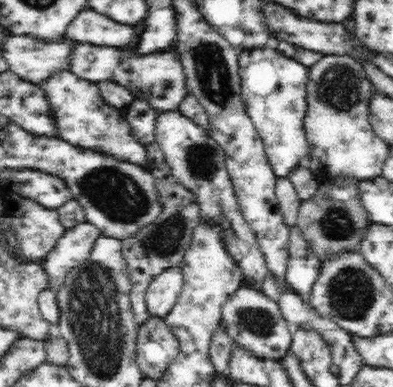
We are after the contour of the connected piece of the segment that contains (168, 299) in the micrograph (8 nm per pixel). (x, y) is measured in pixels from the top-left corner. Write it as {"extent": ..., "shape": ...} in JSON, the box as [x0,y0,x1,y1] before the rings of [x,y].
{"extent":[145,265,183,316],"shape":[[[172,265],[156,274],[145,293],[150,315],[165,316],[174,305],[182,289],[183,275],[177,265]]]}

